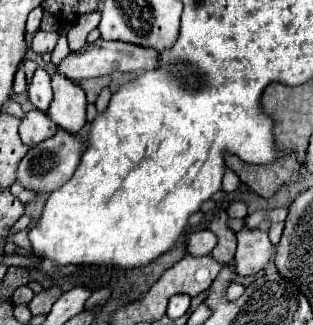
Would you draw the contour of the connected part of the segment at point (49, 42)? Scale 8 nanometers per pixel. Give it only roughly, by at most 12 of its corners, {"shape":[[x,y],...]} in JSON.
{"shape":[[38,31],[32,39],[36,53],[52,53],[60,33]]}

